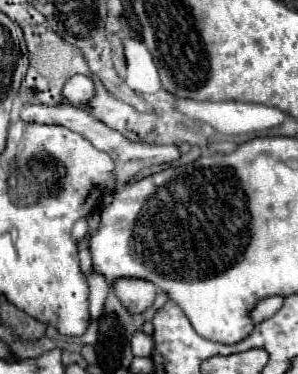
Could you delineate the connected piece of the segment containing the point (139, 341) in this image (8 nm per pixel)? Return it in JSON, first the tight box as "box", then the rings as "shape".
{"box":[132,331,154,357],"shape":[[[138,331],[138,333],[132,335],[132,353],[136,357],[150,357],[152,347],[154,347],[154,343],[152,343],[150,335],[146,335],[142,331]]]}

